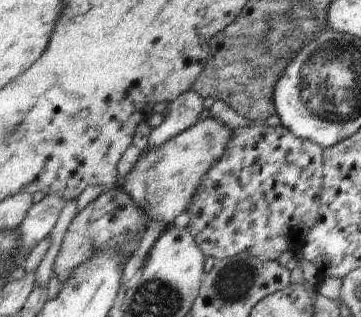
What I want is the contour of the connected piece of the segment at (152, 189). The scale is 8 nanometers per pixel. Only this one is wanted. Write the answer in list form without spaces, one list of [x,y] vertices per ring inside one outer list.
[[[207,117],[164,142],[160,147],[143,150],[119,185],[146,214],[148,220],[160,221],[165,226],[189,208],[196,188],[211,164],[223,156],[231,129],[223,122]]]

